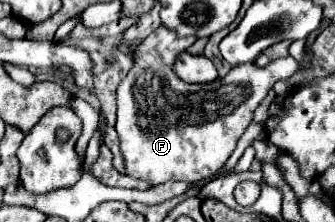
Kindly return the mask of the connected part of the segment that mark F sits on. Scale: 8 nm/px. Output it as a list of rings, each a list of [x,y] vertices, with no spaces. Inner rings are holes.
[[[160,26],[134,52],[134,56],[136,56],[134,68],[142,68],[144,74],[132,74],[132,70],[130,70],[128,76],[122,80],[122,84],[118,86],[116,132],[120,138],[120,150],[126,160],[126,172],[128,172],[128,176],[140,178],[140,180],[148,182],[150,186],[158,186],[168,180],[196,182],[196,180],[210,178],[216,172],[220,172],[222,166],[226,164],[226,160],[230,158],[230,154],[234,152],[236,140],[242,136],[242,132],[252,122],[254,108],[264,100],[264,96],[270,92],[270,88],[274,86],[276,80],[290,78],[300,68],[300,64],[292,56],[286,56],[280,60],[272,60],[264,68],[260,68],[256,64],[232,68],[226,78],[216,80],[212,84],[184,84],[172,74],[172,62],[174,62],[176,54],[184,52],[194,42],[196,42],[196,36],[180,38],[172,28]],[[196,118],[206,118],[206,122],[204,124],[186,124],[186,122],[196,122]]]

